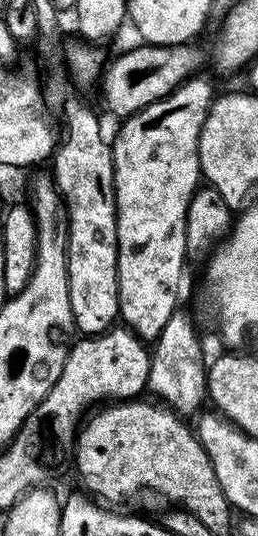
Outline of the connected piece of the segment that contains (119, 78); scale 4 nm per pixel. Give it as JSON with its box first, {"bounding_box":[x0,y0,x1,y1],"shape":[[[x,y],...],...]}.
{"bounding_box":[100,43,204,120],"shape":[[[143,43],[139,45],[120,55],[111,65],[109,63],[100,80],[105,104],[120,120],[133,116],[152,102],[166,97],[183,81],[195,75],[204,62],[201,50],[193,43],[169,45]]]}

